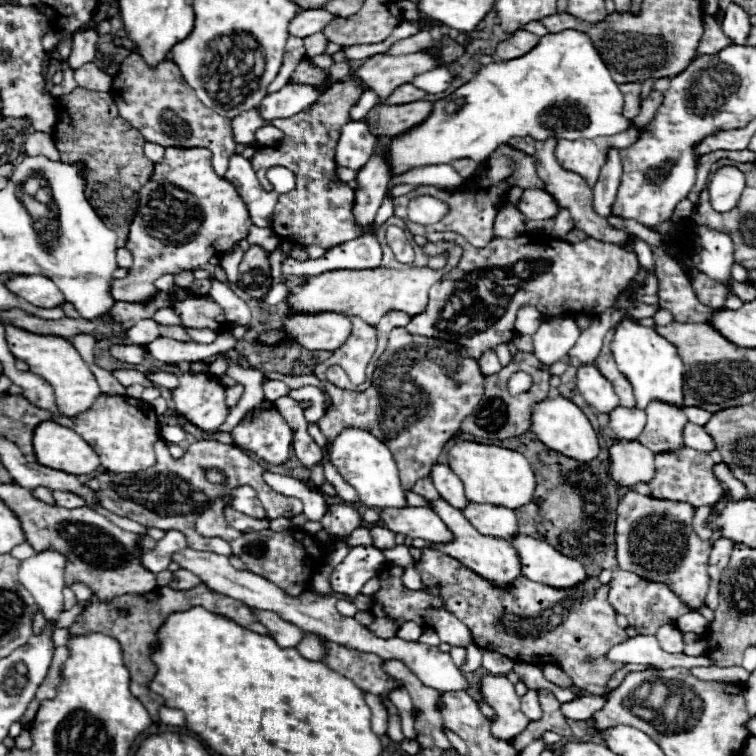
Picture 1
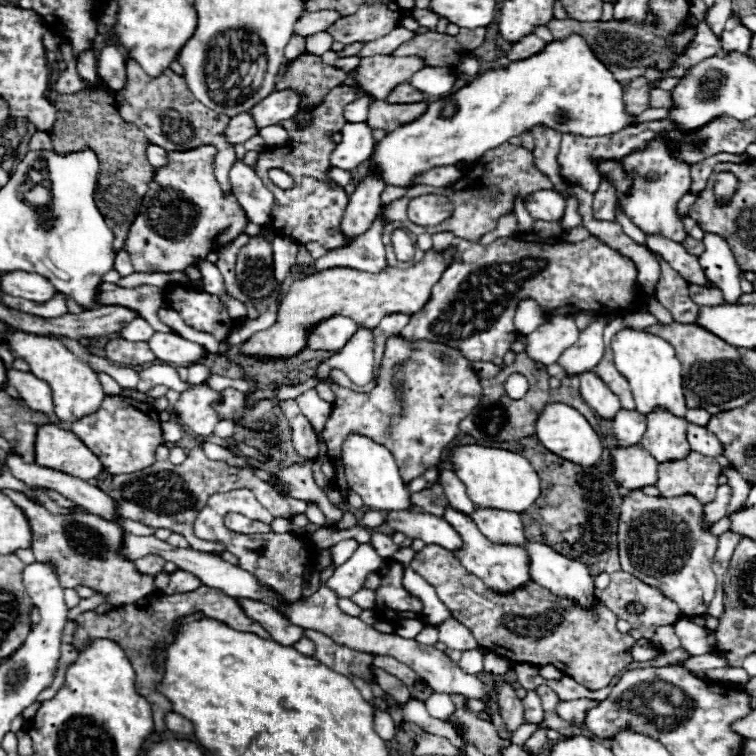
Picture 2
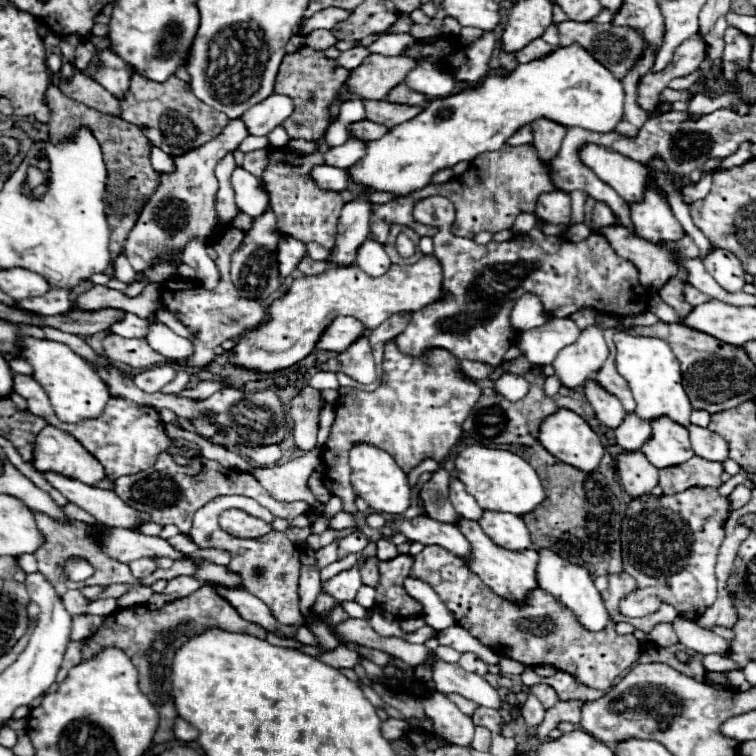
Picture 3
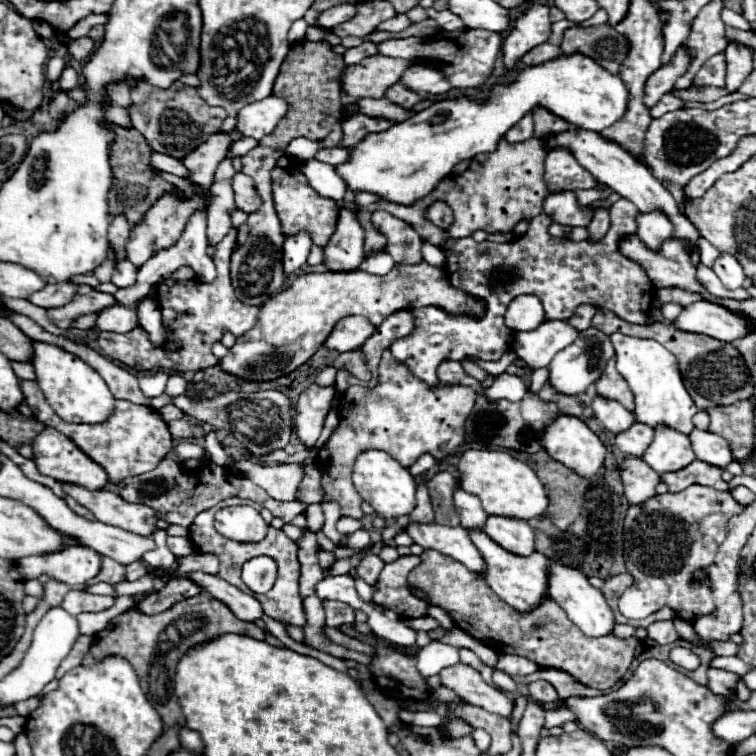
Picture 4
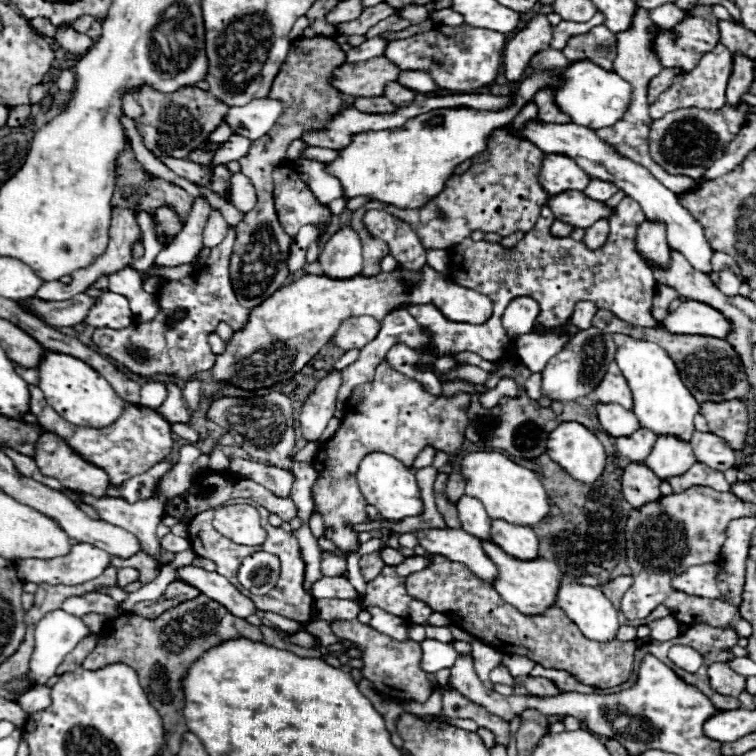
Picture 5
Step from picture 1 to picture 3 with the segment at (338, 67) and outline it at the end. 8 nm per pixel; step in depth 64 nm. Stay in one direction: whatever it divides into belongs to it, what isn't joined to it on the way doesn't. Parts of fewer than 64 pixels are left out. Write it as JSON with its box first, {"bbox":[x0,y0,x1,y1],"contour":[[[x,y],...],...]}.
{"bbox":[338,46,370,70],"contour":[[[364,46],[350,48],[350,50],[346,50],[346,52],[340,54],[338,64],[344,66],[346,70],[352,70],[352,68],[358,68],[366,56],[370,56],[370,54],[368,54],[368,48],[364,48]]]}

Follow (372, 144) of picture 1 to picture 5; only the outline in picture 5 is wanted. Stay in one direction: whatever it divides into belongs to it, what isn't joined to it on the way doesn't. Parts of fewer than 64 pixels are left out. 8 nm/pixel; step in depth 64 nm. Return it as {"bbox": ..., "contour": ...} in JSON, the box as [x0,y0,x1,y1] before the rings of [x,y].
{"bbox":[302,146,338,162],"contour":[[[308,146],[302,152],[302,158],[316,160],[316,162],[332,162],[336,156],[338,156],[338,150],[328,150],[328,148],[318,148],[318,146]]]}

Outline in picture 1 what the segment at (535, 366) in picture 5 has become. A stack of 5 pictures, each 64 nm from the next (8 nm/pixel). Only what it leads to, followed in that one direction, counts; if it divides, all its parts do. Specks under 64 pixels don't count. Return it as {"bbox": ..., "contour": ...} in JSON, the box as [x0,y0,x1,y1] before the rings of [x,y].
{"bbox":[532,318,580,366],"contour":[[[550,318],[532,334],[532,354],[546,366],[562,360],[576,344],[580,328],[570,318]]]}

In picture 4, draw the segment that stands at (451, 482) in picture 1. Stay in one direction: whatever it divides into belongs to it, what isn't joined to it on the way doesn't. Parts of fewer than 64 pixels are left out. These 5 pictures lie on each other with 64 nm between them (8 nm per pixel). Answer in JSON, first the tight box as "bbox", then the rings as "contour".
{"bbox":[454,490,488,530],"contour":[[[456,490],[454,492],[454,508],[460,516],[460,526],[470,530],[470,528],[480,528],[484,530],[484,522],[488,518],[488,514],[484,512],[480,500],[464,490]]]}

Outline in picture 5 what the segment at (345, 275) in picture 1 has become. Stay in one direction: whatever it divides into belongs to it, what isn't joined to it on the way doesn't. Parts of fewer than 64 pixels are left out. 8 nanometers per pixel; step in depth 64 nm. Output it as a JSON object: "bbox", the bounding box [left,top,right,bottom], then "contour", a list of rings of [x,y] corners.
{"bbox":[212,266,492,390],"contour":[[[424,266],[418,272],[398,268],[374,278],[360,274],[350,280],[332,280],[326,276],[306,274],[300,280],[282,286],[260,306],[252,308],[248,324],[232,334],[232,340],[226,342],[222,354],[216,354],[212,378],[224,380],[240,390],[270,388],[300,372],[336,334],[344,320],[352,316],[372,316],[382,320],[386,314],[406,304],[428,302],[434,302],[450,322],[482,324],[492,316],[492,300],[488,296],[452,284],[446,280],[446,276],[438,274],[430,266]]]}

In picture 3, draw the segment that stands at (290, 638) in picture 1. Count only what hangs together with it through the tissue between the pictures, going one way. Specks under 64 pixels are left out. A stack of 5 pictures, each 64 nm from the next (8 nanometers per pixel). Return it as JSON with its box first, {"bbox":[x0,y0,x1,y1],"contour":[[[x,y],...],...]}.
{"bbox":[208,582,296,638],"contour":[[[208,582],[208,584],[210,584],[216,592],[220,592],[220,596],[222,596],[224,600],[228,600],[232,606],[236,606],[236,612],[238,612],[242,618],[248,618],[248,622],[256,622],[256,624],[264,626],[266,630],[282,628],[282,634],[286,634],[288,638],[292,638],[292,634],[296,632],[292,626],[282,626],[282,624],[278,624],[278,622],[272,618],[268,606],[266,606],[260,598],[256,598],[256,596],[252,596],[252,594],[248,594],[248,592],[240,592],[240,590],[226,588],[226,586],[222,586],[222,584],[214,584],[214,582]]]}

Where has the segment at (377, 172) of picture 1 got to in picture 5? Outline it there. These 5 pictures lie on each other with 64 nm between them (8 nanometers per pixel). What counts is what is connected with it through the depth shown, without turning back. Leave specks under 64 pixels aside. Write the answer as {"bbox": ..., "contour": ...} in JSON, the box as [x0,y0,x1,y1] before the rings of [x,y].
{"bbox":[318,226,362,280],"contour":[[[348,226],[336,232],[322,246],[318,262],[328,278],[346,280],[358,276],[362,272],[362,244],[358,234]]]}

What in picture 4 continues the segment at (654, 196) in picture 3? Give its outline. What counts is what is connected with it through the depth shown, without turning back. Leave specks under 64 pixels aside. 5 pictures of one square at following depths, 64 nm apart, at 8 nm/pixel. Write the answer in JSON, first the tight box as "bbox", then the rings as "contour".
{"bbox":[636,212,672,252],"contour":[[[662,212],[640,214],[636,222],[638,222],[636,236],[654,252],[660,250],[664,240],[668,240],[672,236],[672,224]]]}

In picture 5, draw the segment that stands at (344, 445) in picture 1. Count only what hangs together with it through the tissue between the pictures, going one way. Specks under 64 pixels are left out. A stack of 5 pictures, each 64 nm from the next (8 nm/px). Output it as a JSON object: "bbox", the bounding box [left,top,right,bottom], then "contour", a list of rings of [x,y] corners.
{"bbox":[358,452,424,520],"contour":[[[372,452],[362,460],[358,470],[358,486],[366,502],[372,504],[386,520],[402,520],[406,516],[418,516],[424,512],[424,502],[420,498],[420,488],[412,468],[400,464],[396,458],[384,452]]]}

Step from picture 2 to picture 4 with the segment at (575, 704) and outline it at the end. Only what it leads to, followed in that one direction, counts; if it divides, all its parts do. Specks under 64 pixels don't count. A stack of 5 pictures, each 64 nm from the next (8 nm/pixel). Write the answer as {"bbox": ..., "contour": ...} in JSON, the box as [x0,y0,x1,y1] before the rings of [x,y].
{"bbox":[544,708,576,730],"contour":[[[566,708],[548,710],[548,712],[546,712],[546,724],[544,724],[544,728],[550,730],[550,728],[554,728],[554,726],[562,726],[562,724],[568,722],[568,720],[576,720],[570,710],[566,710]]]}

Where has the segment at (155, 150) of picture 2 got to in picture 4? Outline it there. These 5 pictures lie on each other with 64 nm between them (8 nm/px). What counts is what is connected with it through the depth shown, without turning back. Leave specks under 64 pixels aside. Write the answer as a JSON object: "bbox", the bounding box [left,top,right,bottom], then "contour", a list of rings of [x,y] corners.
{"bbox":[152,152,190,176],"contour":[[[152,152],[152,164],[160,170],[166,170],[170,174],[176,174],[176,176],[190,176],[190,172],[186,170],[186,166],[182,164],[182,160],[176,160],[172,156],[166,156],[166,154],[158,154],[158,152]]]}

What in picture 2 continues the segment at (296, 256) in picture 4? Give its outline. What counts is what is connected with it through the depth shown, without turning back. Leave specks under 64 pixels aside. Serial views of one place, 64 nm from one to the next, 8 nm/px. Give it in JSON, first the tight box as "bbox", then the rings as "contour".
{"bbox":[274,236,300,282],"contour":[[[284,236],[274,238],[274,276],[278,282],[282,282],[290,274],[290,268],[296,264],[298,248],[300,244],[290,238]]]}

